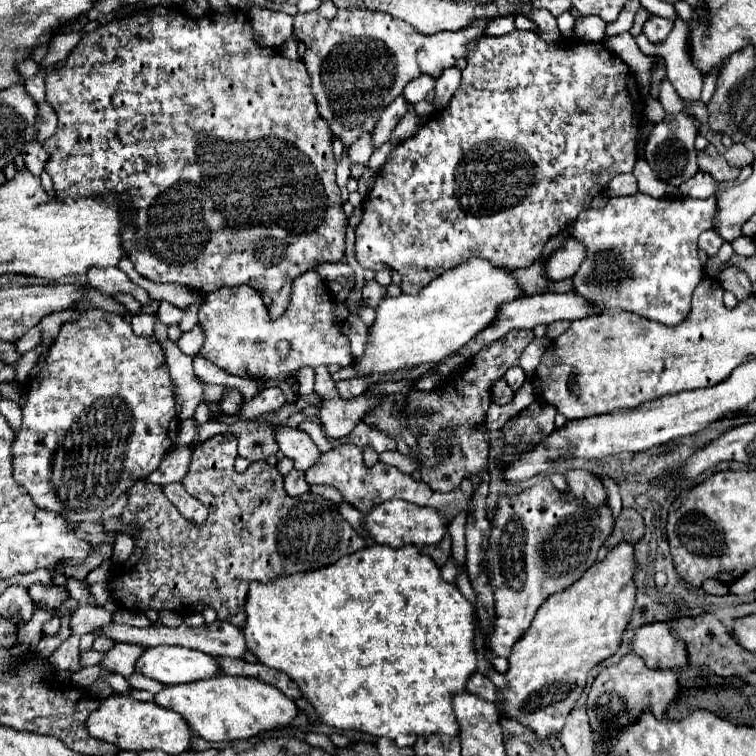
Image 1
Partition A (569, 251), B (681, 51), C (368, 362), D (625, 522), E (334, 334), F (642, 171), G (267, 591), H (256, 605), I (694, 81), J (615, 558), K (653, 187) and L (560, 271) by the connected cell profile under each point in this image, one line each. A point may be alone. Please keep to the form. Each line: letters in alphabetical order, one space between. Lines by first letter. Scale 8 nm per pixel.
A L
B I
C
D
E
F K
G H
J

